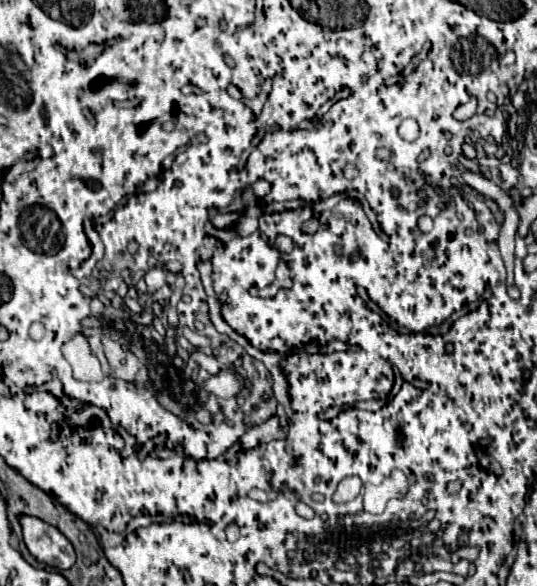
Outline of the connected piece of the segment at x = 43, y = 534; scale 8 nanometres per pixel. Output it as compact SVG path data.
M20 516L20 524L24 528L24 542L38 562L50 564L58 570L66 570L76 562L70 540L56 526L30 516Z

